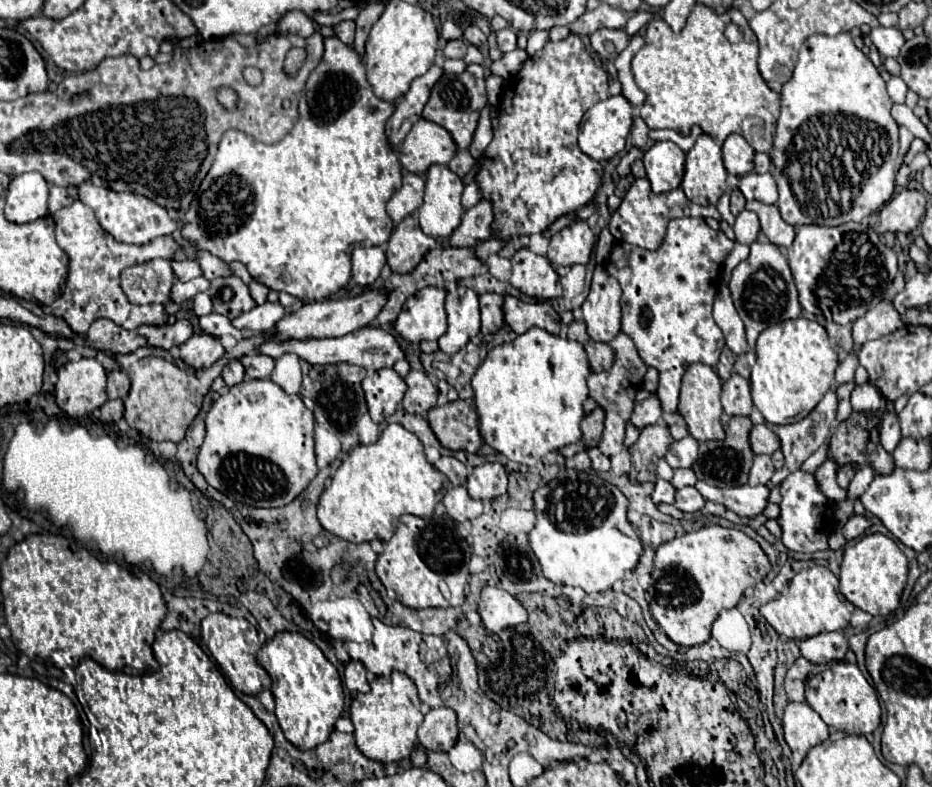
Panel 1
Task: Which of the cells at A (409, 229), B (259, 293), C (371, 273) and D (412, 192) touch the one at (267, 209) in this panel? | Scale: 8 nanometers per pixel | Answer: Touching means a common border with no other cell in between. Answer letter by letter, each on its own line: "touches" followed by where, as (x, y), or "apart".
A: touches (390, 235)
B: touches (262, 282)
C: touches (351, 256)
D: touches (388, 213)

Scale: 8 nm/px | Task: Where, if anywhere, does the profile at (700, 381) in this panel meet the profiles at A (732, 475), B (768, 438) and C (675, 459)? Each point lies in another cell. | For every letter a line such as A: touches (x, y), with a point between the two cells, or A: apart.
A: touches (717, 439)
B: apart
C: touches (694, 437)

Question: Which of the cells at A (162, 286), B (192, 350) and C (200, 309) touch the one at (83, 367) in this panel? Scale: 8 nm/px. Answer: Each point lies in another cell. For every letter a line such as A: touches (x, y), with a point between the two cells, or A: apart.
A: apart
B: apart
C: apart

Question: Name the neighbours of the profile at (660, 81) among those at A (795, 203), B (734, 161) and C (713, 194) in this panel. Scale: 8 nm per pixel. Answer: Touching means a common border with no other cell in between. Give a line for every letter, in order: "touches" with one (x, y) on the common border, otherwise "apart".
A: touches (776, 120)
B: touches (743, 137)
C: touches (712, 137)

